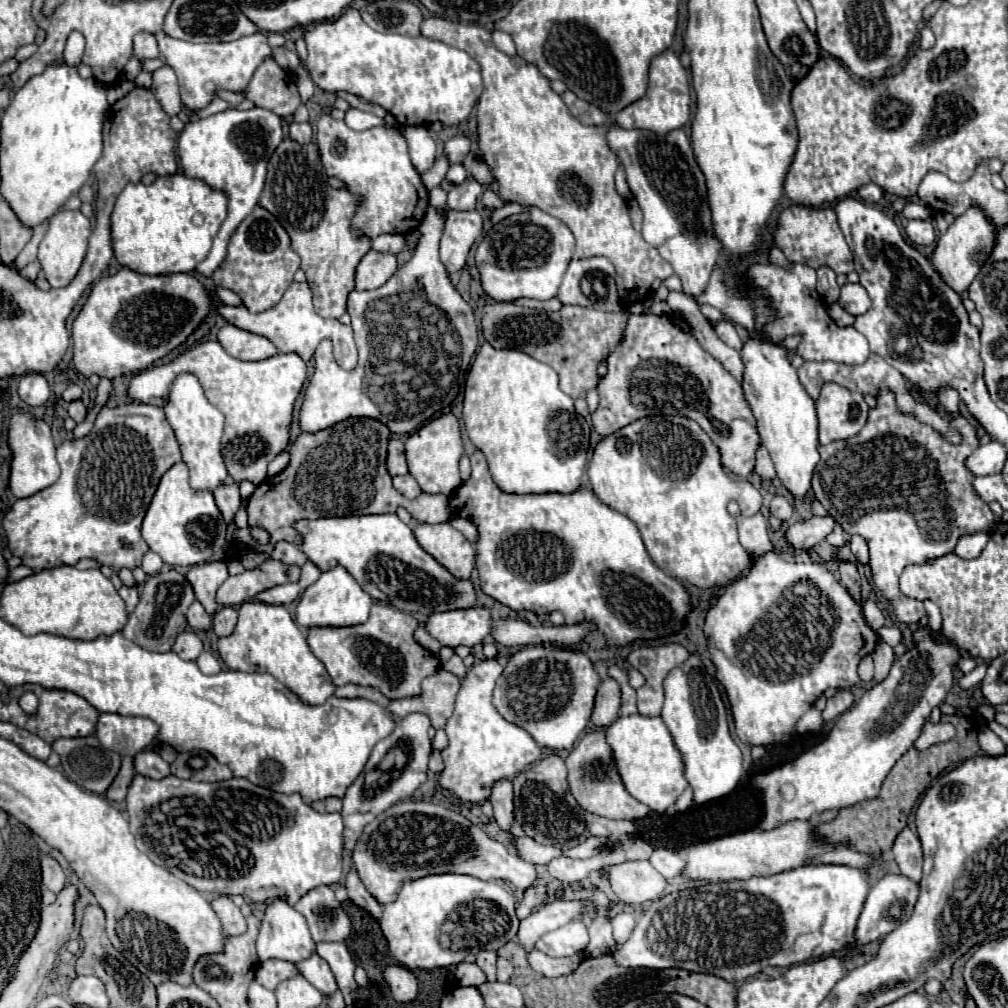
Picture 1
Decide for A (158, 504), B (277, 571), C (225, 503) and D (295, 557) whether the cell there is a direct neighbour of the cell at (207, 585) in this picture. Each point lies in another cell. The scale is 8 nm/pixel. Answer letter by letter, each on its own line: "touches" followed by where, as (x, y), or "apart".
A: touches (204, 562)
B: touches (217, 591)
C: apart
D: apart

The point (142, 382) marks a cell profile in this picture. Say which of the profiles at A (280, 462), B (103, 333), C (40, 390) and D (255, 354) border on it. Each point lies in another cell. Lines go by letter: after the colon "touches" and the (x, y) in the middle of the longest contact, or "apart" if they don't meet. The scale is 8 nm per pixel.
A: touches (270, 462)
B: touches (145, 369)
C: apart
D: touches (239, 358)

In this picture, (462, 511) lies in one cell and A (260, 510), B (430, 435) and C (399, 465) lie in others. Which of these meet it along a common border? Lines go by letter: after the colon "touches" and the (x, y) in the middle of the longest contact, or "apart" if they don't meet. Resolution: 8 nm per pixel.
A: touches (448, 505)
B: touches (455, 488)
C: apart

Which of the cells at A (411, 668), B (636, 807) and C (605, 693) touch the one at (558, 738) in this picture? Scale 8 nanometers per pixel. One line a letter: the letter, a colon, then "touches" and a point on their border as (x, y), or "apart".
A: apart
B: touches (578, 739)
C: touches (594, 700)

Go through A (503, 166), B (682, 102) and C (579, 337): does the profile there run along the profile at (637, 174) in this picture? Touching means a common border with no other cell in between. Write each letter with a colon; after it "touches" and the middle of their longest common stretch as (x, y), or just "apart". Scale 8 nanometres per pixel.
A: touches (657, 252)
B: touches (644, 128)
C: apart

